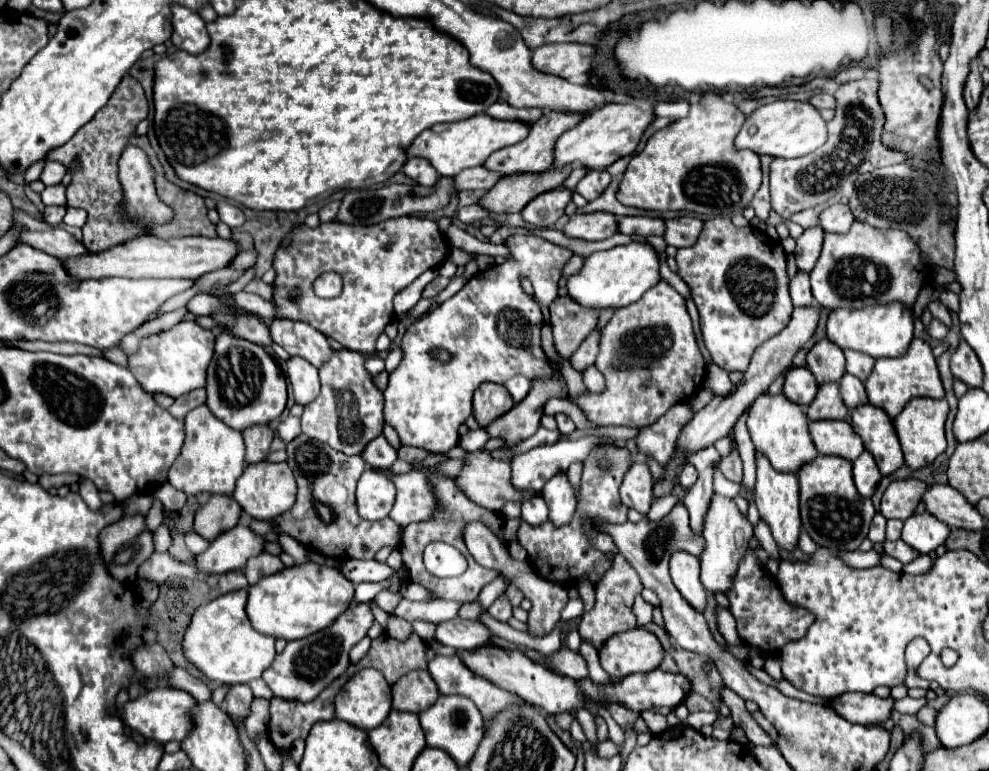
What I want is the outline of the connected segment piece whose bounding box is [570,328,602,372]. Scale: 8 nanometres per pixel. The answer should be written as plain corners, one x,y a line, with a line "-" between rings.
596,328
594,332
590,332
586,338
584,338
584,342
578,346
578,350
572,354
572,366
576,368
576,370
584,370
584,368
588,368
590,364
594,364
594,360
596,360
596,356
598,356
598,344
600,344
600,330

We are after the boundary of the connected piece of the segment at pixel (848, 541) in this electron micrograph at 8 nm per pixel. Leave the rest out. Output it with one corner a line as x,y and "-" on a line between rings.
818,456
806,468
798,472
800,482
800,514
802,528
818,546
826,546
832,552
854,552
868,536
870,522
876,514
874,504
864,506
862,496
856,492
852,480
852,462
840,456

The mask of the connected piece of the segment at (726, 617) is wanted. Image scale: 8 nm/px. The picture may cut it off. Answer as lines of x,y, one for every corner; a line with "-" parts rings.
718,608
718,630
720,634
726,638
726,642
730,646
744,646
742,638
738,636
738,630
736,630
736,622
734,622
734,616
730,614
730,610
726,608

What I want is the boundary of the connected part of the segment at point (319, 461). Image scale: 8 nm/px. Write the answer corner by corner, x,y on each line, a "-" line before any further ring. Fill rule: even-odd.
300,434
292,442
288,442
286,452
288,466
292,468
298,484
298,496
292,510
274,520
280,530
296,538
306,550
320,552
336,560
372,560
372,556
382,546
400,546
402,536
396,522
392,522
390,518
384,518
382,522
366,522
356,516
354,490
360,474
364,472
362,456
346,456
344,452
330,448
320,440
312,440
306,434

